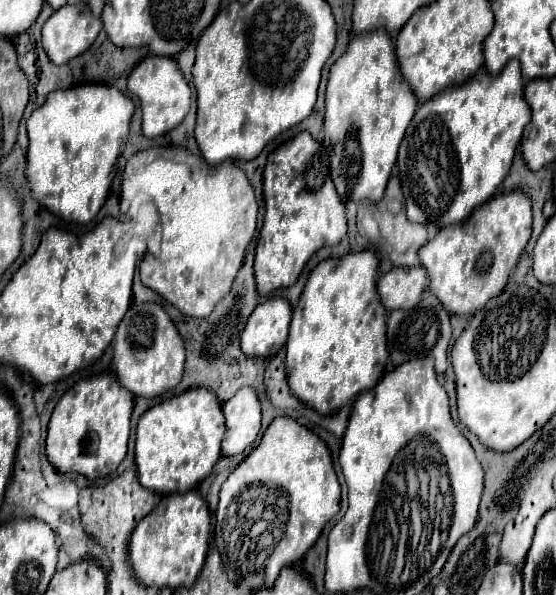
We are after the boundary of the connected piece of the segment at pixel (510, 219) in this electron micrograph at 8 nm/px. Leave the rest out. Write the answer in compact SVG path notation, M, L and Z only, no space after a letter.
M521 187L509 193L495 195L493 199L489 199L489 203L483 203L481 207L477 207L477 211L473 211L473 215L465 219L465 223L443 227L435 235L435 239L431 239L419 249L421 265L427 269L427 275L429 275L429 291L437 295L437 299L449 313L473 315L475 311L485 307L485 303L491 297L497 297L503 291L511 269L517 265L531 237L531 205L533 205L531 197Z

